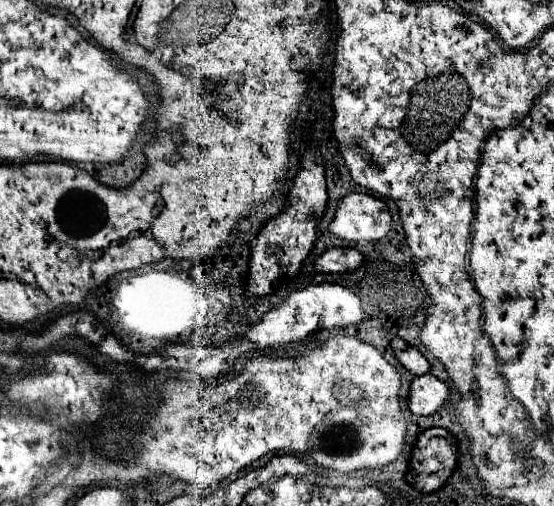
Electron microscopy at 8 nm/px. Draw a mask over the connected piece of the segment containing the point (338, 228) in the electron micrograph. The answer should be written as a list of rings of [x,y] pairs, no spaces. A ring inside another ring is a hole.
[[[362,192],[348,194],[336,208],[330,232],[350,242],[376,242],[392,232],[392,214],[388,206],[376,196]]]

